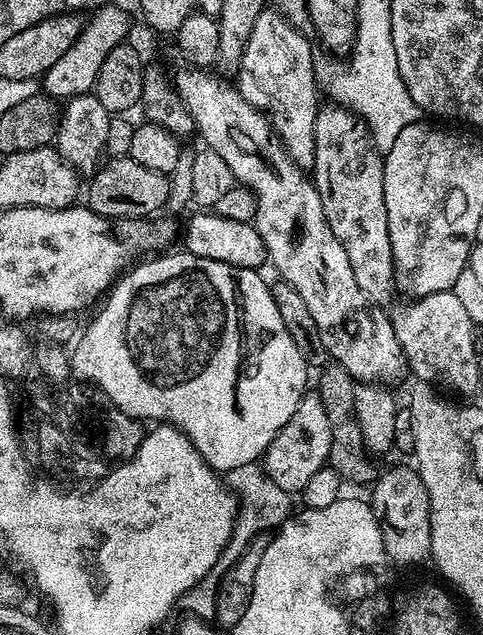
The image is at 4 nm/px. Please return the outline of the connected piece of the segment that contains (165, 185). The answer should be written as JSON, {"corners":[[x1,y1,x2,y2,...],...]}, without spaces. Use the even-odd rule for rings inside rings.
{"corners":[[127,157,109,158,91,176,90,182,92,184,89,187,87,184,86,187,86,205,94,213,104,215,113,221,152,217,163,212,168,206,168,194,170,193,168,175,163,171,146,169,144,165,138,165,138,161]]}

